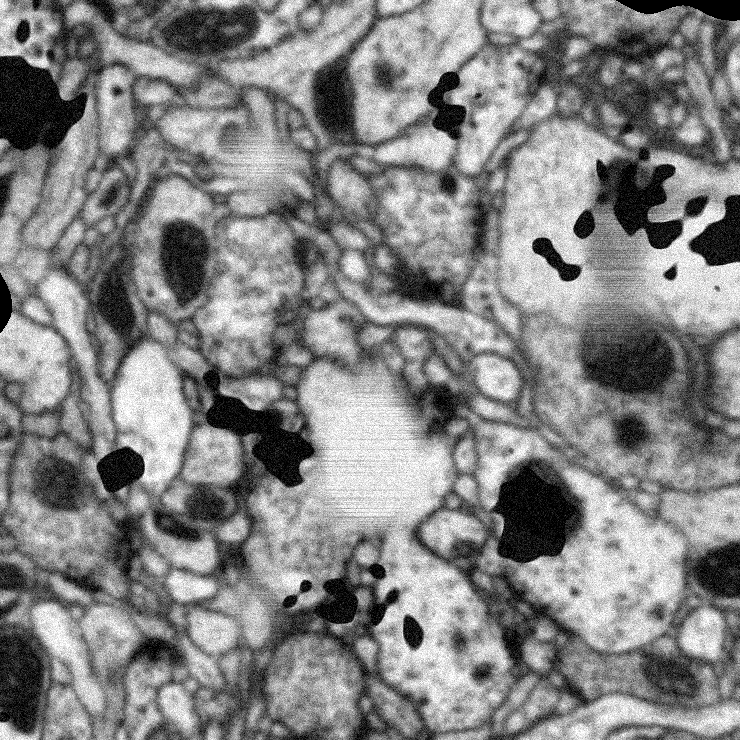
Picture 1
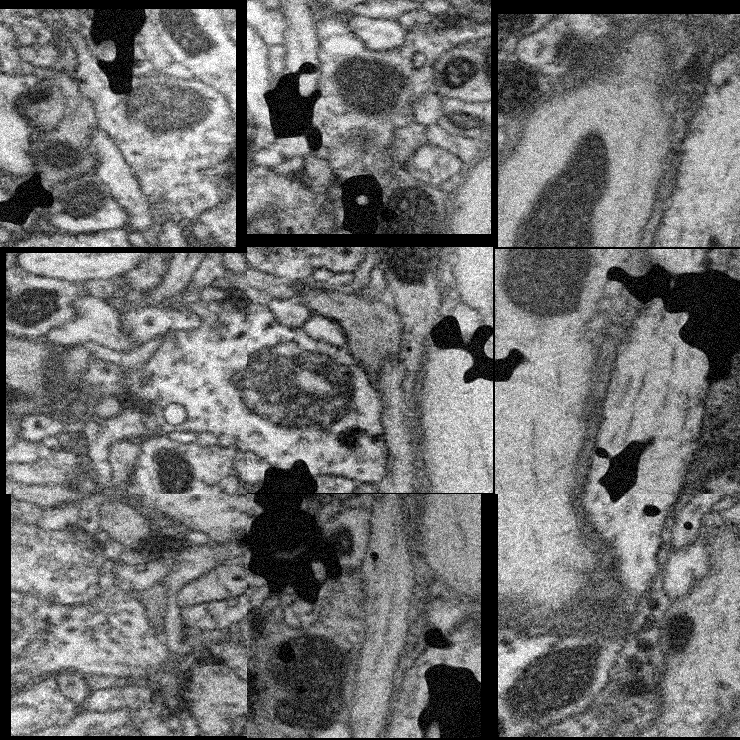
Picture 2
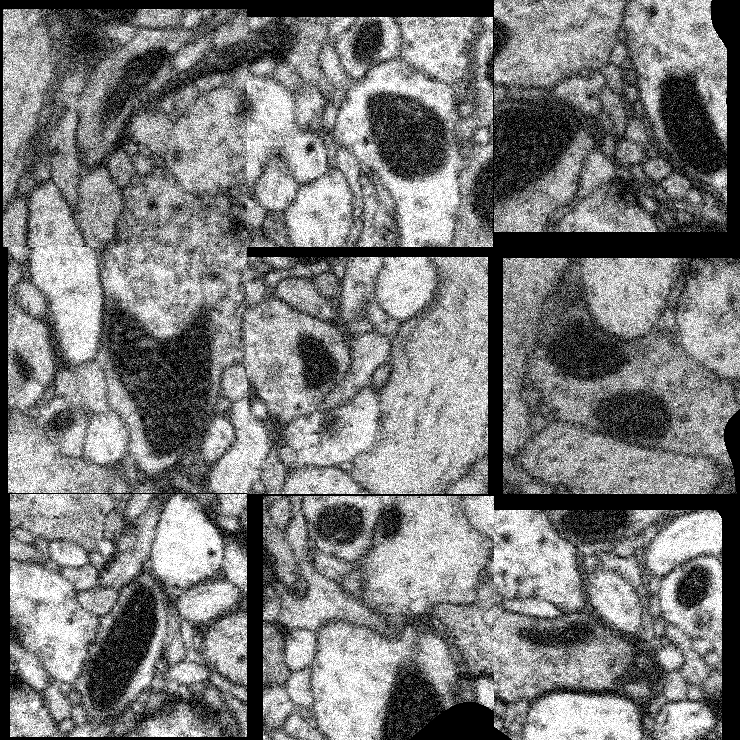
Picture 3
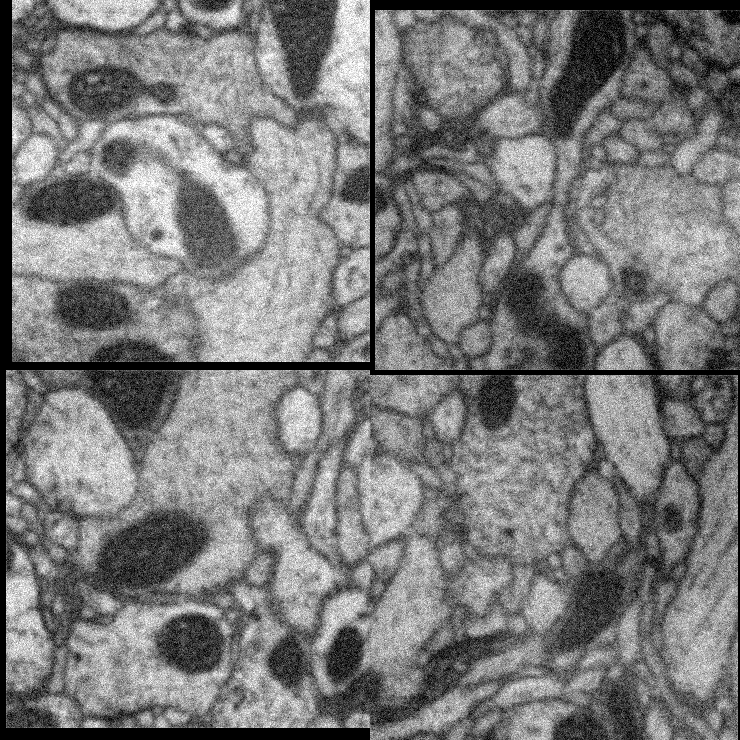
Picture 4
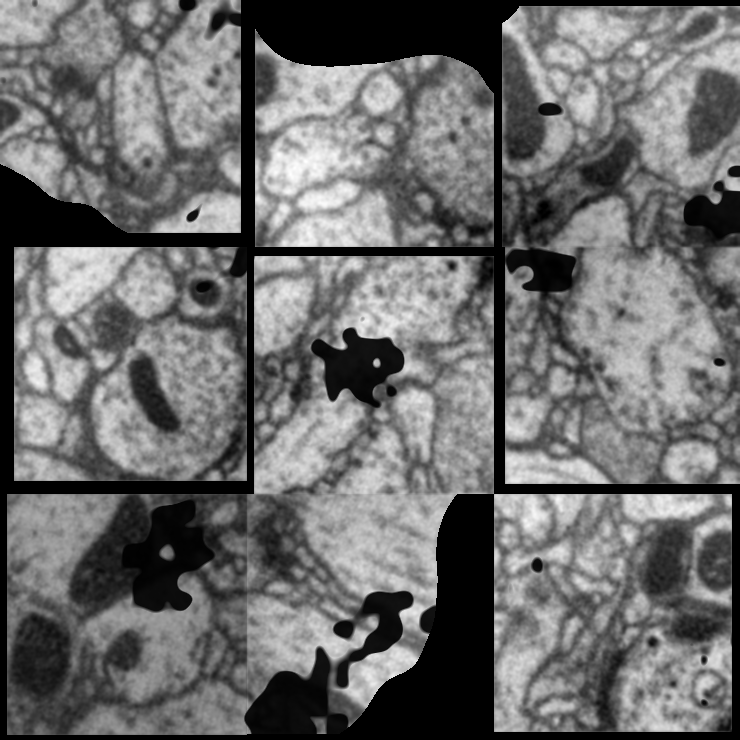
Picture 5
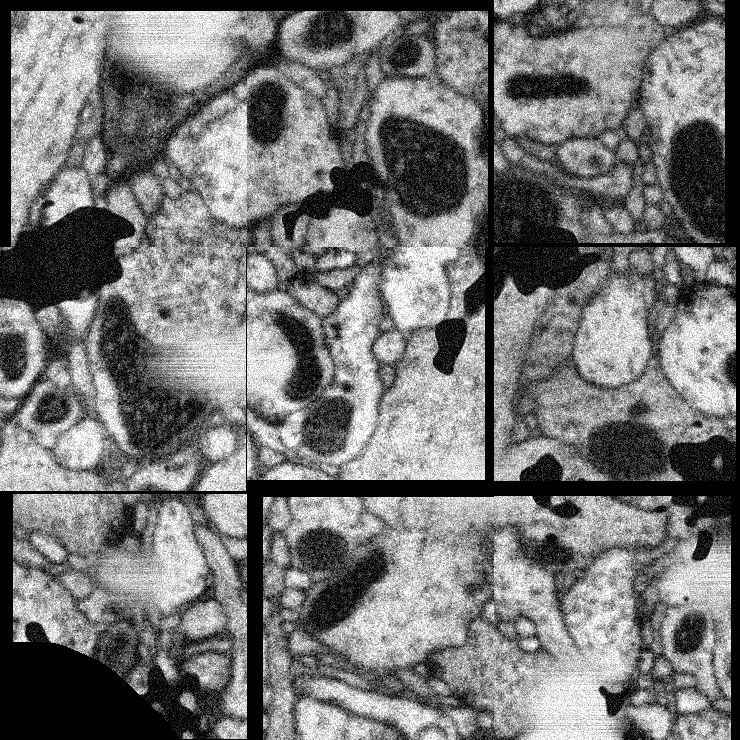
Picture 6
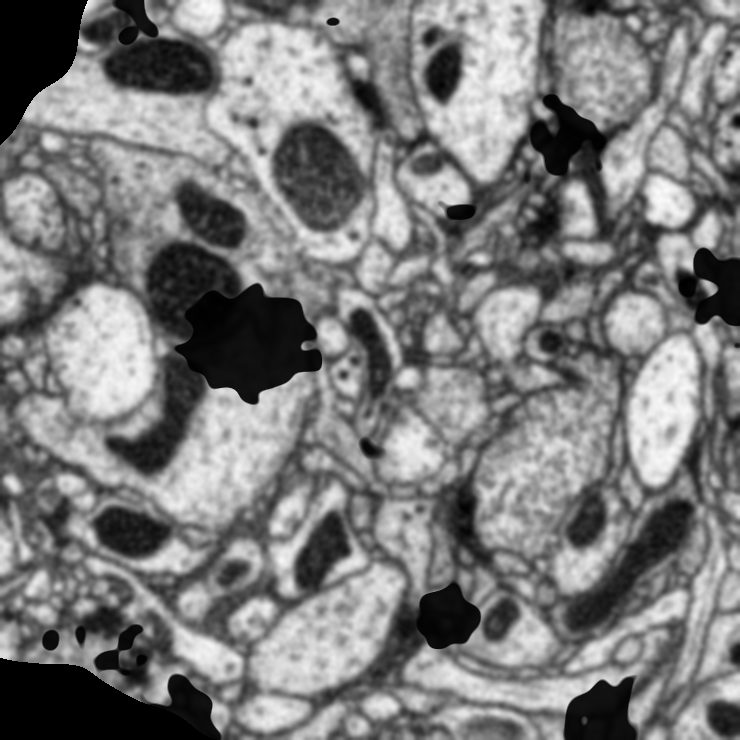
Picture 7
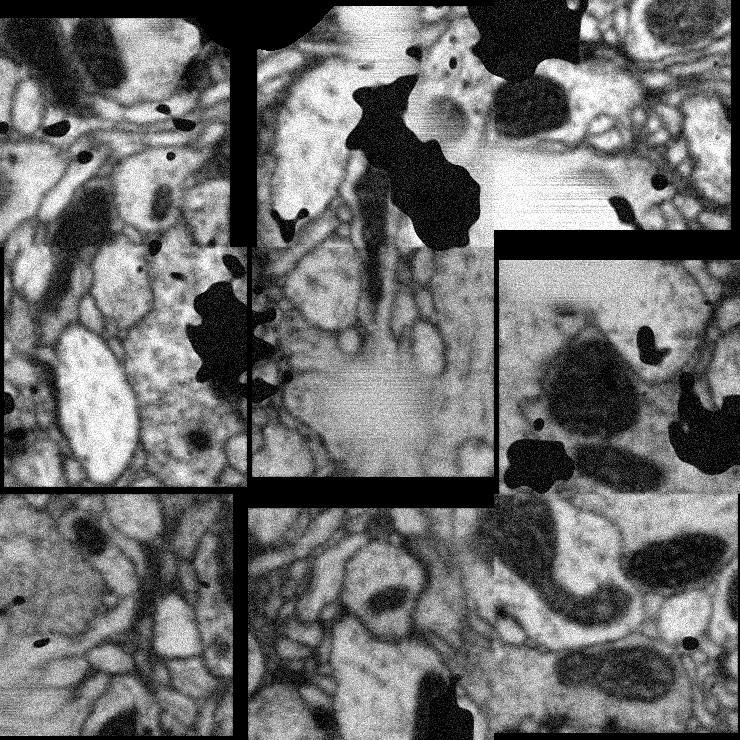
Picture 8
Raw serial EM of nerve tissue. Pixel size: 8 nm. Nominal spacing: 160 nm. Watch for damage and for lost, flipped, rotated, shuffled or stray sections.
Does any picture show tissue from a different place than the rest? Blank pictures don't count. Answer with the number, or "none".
2

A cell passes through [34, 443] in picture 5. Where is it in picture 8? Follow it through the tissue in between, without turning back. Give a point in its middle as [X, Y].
[192, 677]

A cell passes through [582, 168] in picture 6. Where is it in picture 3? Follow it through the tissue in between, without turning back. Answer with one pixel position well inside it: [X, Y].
[584, 94]

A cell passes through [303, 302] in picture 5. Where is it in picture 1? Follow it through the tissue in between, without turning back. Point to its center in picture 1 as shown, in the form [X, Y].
[329, 400]

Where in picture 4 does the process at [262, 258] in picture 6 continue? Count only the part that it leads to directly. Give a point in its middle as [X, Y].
[447, 417]

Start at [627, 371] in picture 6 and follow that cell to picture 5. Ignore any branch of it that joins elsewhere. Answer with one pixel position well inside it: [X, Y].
[153, 641]

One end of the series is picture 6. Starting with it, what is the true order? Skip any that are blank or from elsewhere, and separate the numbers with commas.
6, 3, 4, 8, 7, 1, 5

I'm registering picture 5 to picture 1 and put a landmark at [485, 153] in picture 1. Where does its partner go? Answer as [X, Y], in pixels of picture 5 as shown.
[279, 207]

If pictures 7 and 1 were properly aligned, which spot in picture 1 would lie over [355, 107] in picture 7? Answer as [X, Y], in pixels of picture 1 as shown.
[536, 590]

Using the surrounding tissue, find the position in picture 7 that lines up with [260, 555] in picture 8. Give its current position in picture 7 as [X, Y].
[552, 249]

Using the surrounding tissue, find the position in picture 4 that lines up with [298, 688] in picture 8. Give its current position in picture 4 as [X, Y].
[434, 129]

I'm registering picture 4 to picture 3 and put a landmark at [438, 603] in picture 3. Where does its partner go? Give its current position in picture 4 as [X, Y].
[278, 99]

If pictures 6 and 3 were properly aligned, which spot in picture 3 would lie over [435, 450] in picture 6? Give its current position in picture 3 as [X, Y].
[444, 442]

